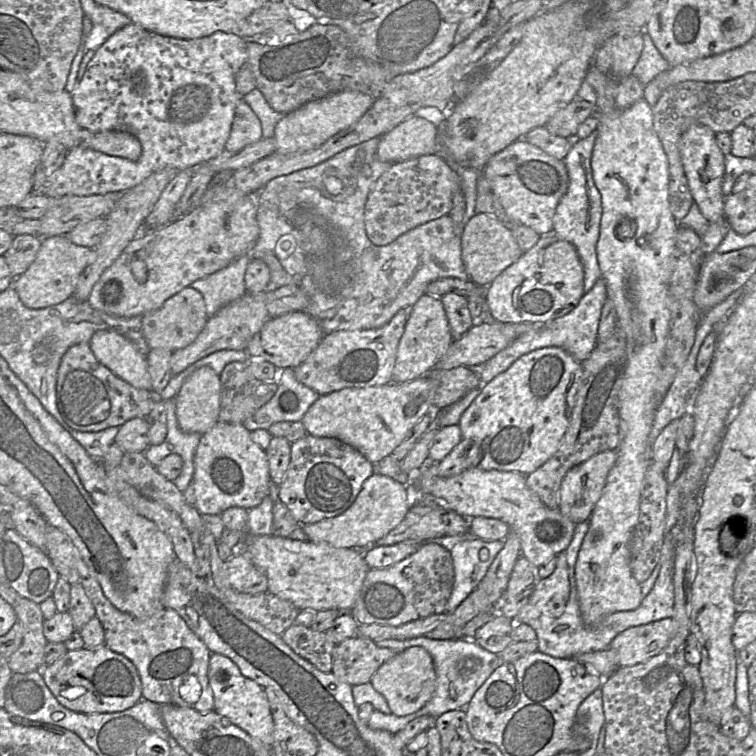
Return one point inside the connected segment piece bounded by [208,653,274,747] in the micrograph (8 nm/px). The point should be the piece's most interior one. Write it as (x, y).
(241, 701)

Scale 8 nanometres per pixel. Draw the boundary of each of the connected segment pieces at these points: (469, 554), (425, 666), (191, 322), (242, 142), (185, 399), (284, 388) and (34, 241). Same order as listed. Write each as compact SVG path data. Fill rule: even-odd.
M467 536L459 539L439 539L432 541L436 541L440 545L447 547L452 556L454 567L454 584L451 595L445 604L444 613L453 613L462 601L465 600L482 581L495 557L503 549L504 540L487 542L479 538ZM482 548L486 548L489 551L488 559L485 561L482 561L479 558L479 551Z
M420 646L410 647L383 663L370 683L382 694L392 714L406 716L420 710L431 699L436 689L436 673L431 655Z
M190 286L171 296L159 309L141 317L142 332L149 348L163 348L172 352L194 342L209 318L202 294Z
M242 99L237 105L224 150L230 152L240 151L261 138L261 122L250 106Z
M209 366L198 368L184 381L174 400L180 429L204 435L218 422L221 402L219 375Z
M293 369L279 371L276 394L259 408L243 425L250 432L265 429L277 422L301 421L320 395L300 383Z
M22 234L13 237L12 244L3 255L14 280L23 274L36 259L42 239L39 236Z

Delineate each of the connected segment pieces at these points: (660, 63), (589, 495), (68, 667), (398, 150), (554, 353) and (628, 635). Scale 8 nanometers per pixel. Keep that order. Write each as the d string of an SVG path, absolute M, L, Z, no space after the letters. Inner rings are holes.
M643 33L644 46L641 57L631 75L644 85L649 84L660 73L667 71L672 66L655 46L651 36Z
M616 450L600 452L581 464L570 469L563 478L559 489L560 513L575 524L588 521L602 495L609 471L617 459Z
M102 645L67 652L42 668L43 679L57 701L81 713L113 713L133 707L142 699L142 684L134 664Z
M412 115L380 137L377 158L398 163L436 152L436 125L429 119Z
M545 347L531 351L518 358L507 370L497 375L488 384L482 387L480 394L462 414L458 426L464 439L473 441L476 446L476 461L474 467L482 470L499 470L517 472L529 475L541 467L558 449L564 434L569 426L572 410L575 402L577 384L581 377L582 364L576 361L570 354L558 347Z
M673 617L661 619L619 633L609 649L616 652L619 667L634 666L660 654L675 632L676 622Z

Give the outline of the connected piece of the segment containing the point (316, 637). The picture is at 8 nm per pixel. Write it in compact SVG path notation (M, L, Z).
M294 623L281 637L299 656L324 673L332 672L334 644L325 632Z

